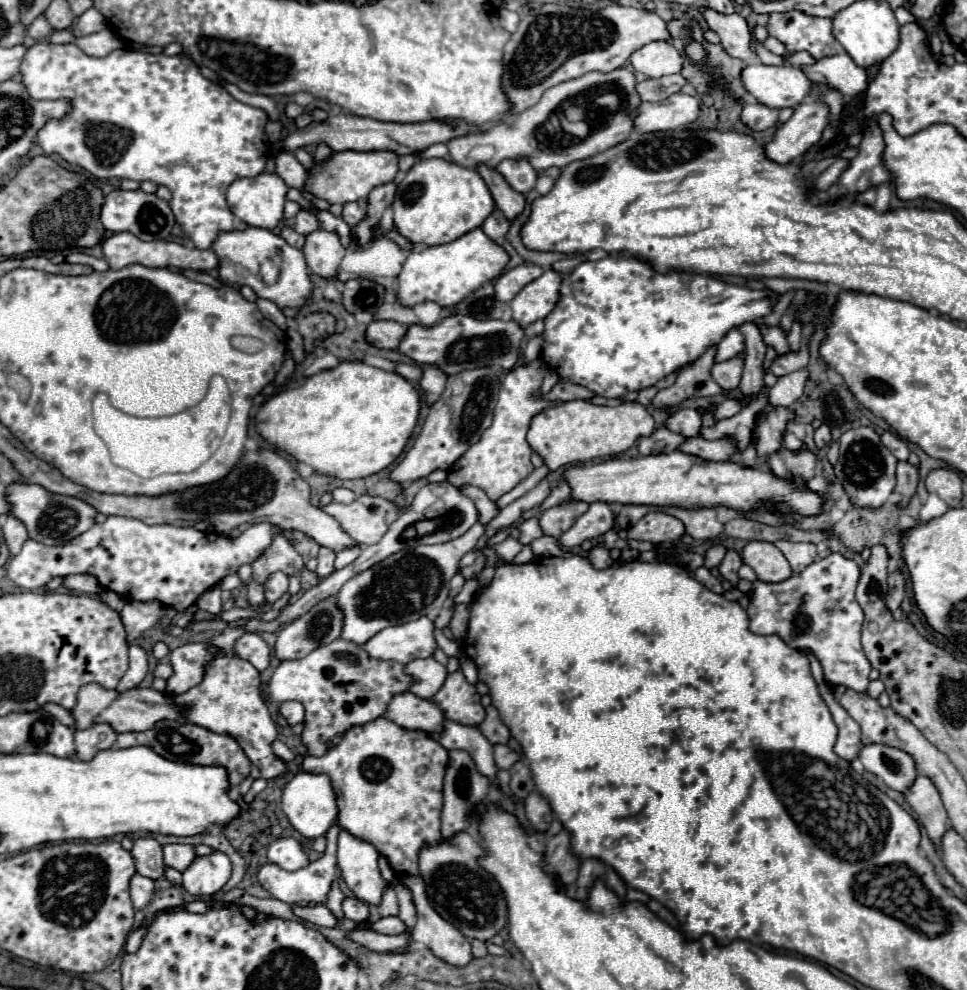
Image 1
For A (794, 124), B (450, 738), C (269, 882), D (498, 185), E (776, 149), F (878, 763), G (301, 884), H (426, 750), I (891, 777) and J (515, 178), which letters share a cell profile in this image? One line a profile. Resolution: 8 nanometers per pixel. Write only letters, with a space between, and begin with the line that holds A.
A E
B
C G
D
F I
H
J

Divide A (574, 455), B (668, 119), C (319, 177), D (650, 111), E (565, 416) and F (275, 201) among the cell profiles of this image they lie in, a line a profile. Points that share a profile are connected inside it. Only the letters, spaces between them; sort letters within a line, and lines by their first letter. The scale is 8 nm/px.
A E
B D
C
F

